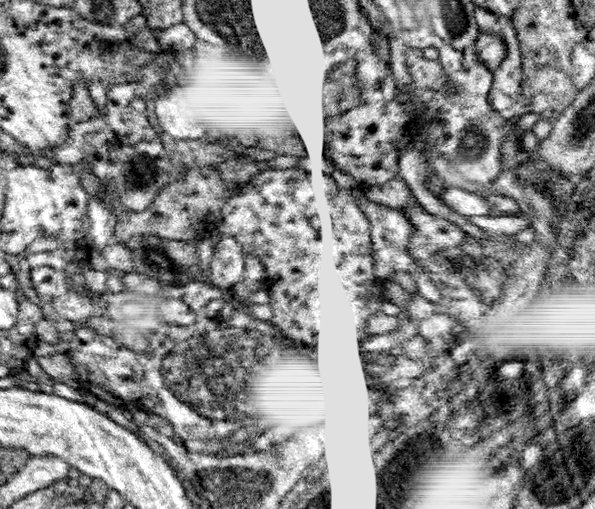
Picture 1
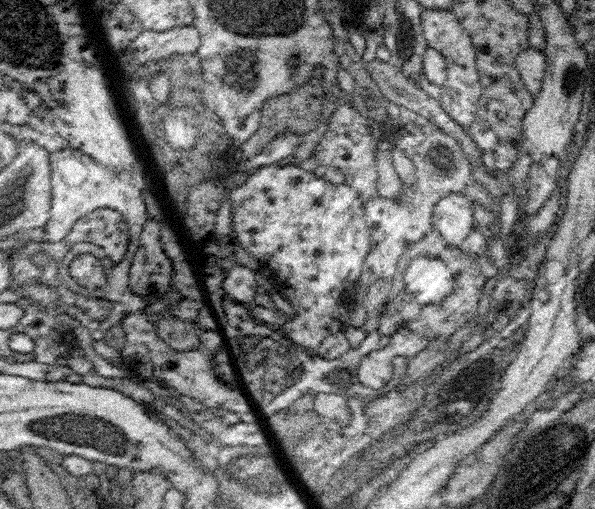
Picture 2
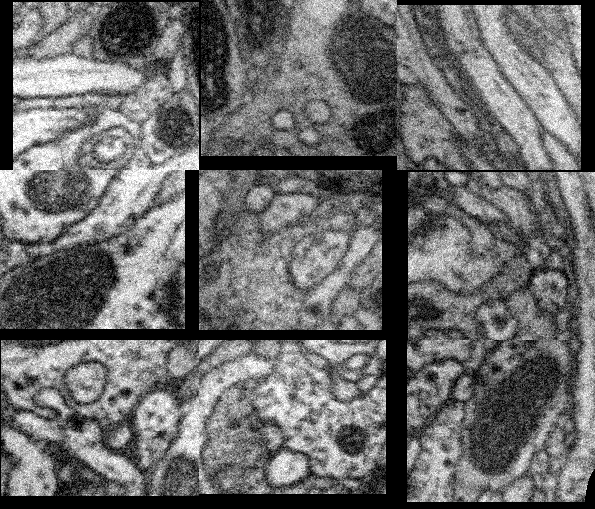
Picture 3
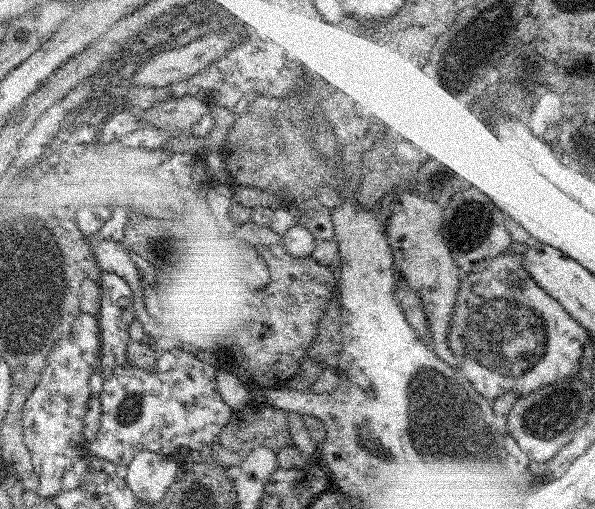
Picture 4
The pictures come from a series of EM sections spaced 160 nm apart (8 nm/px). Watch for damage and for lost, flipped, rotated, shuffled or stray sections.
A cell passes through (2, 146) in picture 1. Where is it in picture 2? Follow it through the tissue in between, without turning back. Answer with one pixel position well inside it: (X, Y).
(1, 104)

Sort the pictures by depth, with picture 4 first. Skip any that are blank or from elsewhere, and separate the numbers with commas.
4, 3, 2, 1

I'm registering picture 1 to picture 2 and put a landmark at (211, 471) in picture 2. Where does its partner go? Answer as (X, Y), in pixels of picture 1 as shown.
(176, 486)

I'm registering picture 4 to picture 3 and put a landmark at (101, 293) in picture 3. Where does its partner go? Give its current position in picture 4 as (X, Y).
(417, 409)

